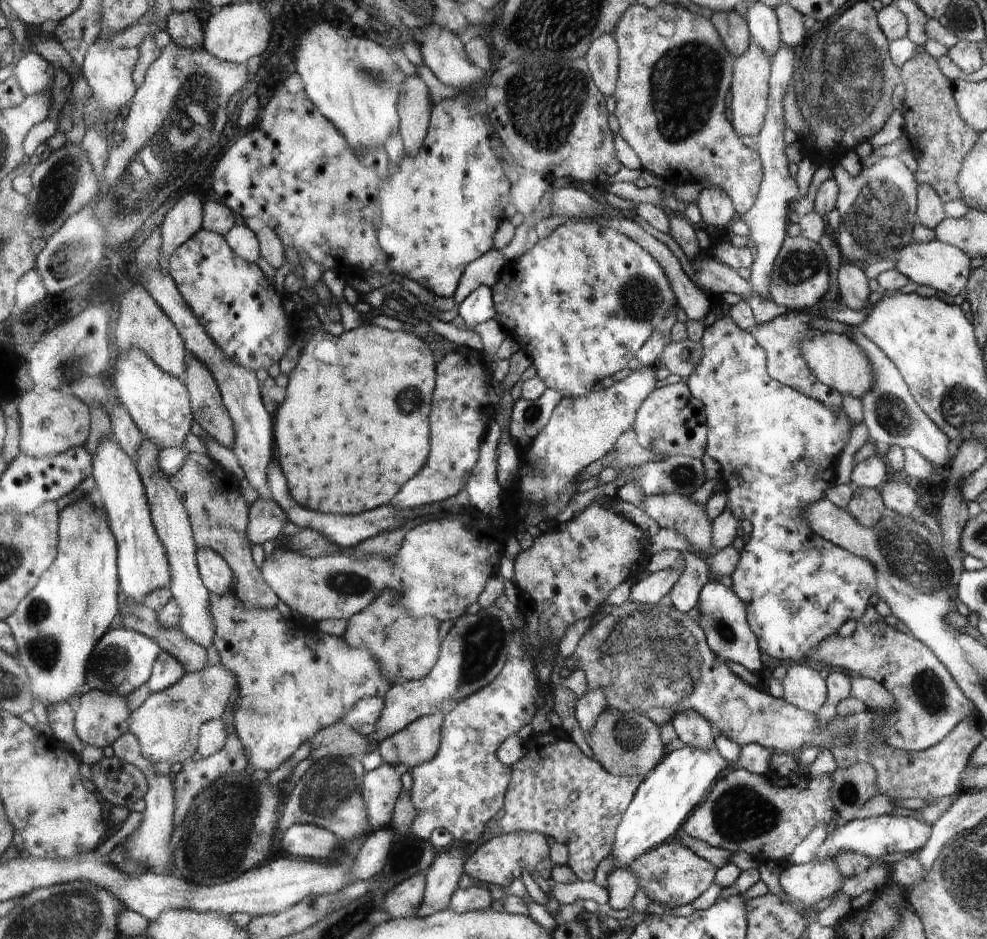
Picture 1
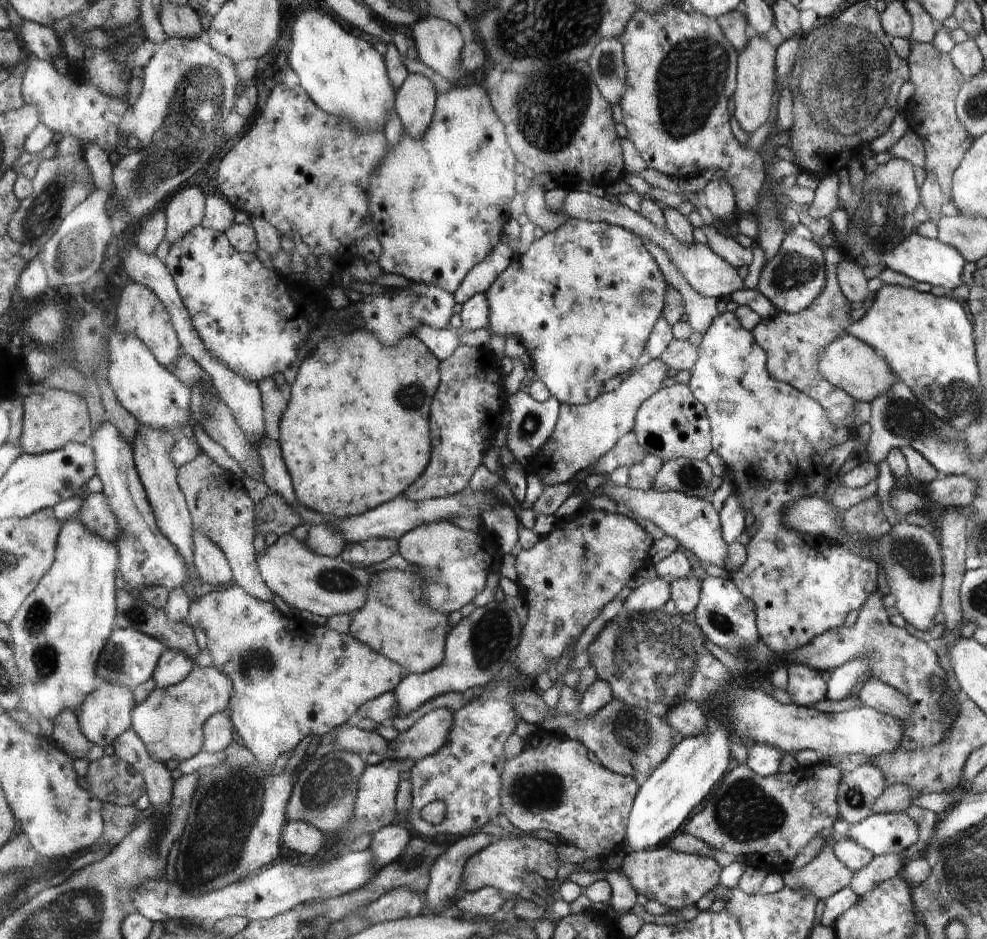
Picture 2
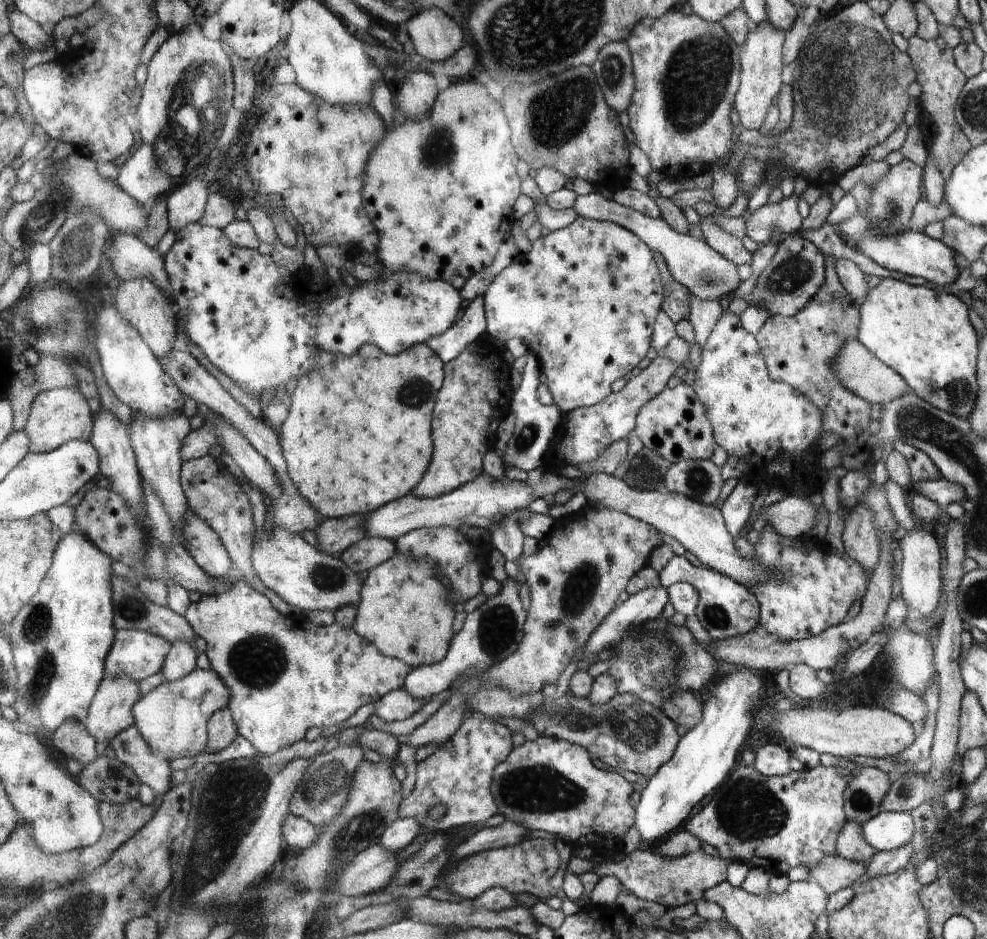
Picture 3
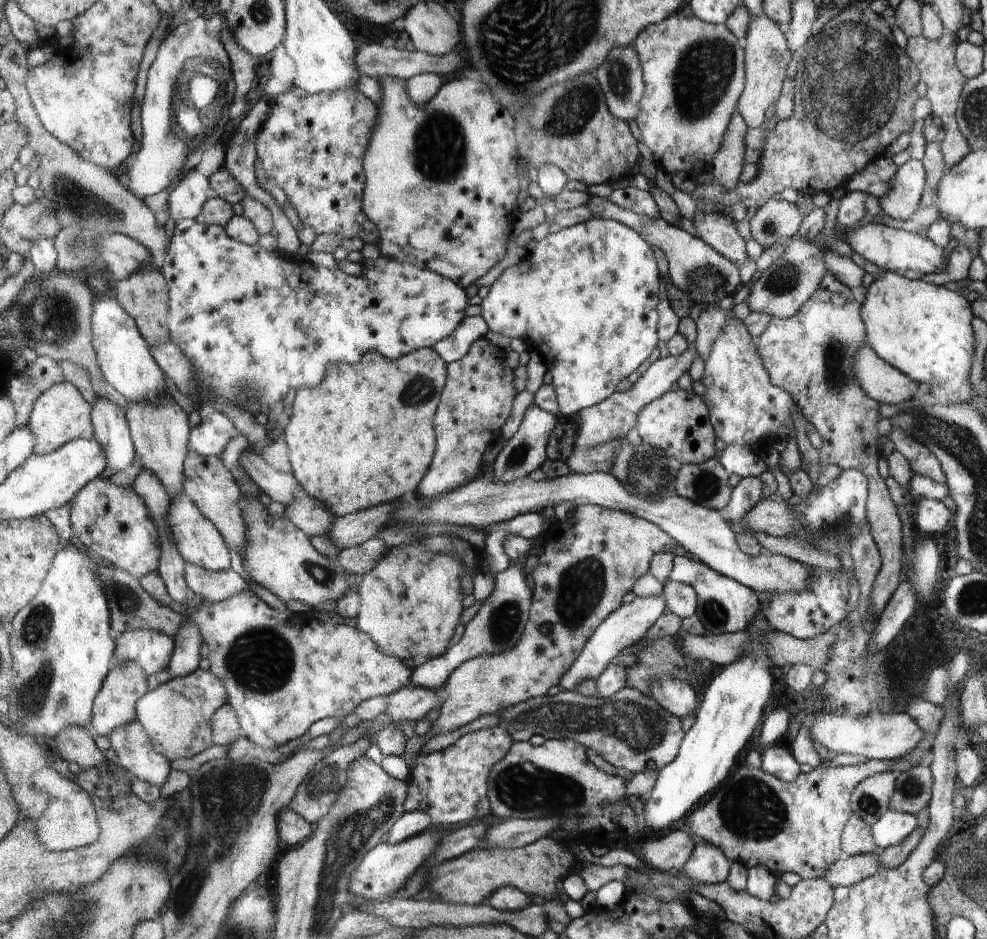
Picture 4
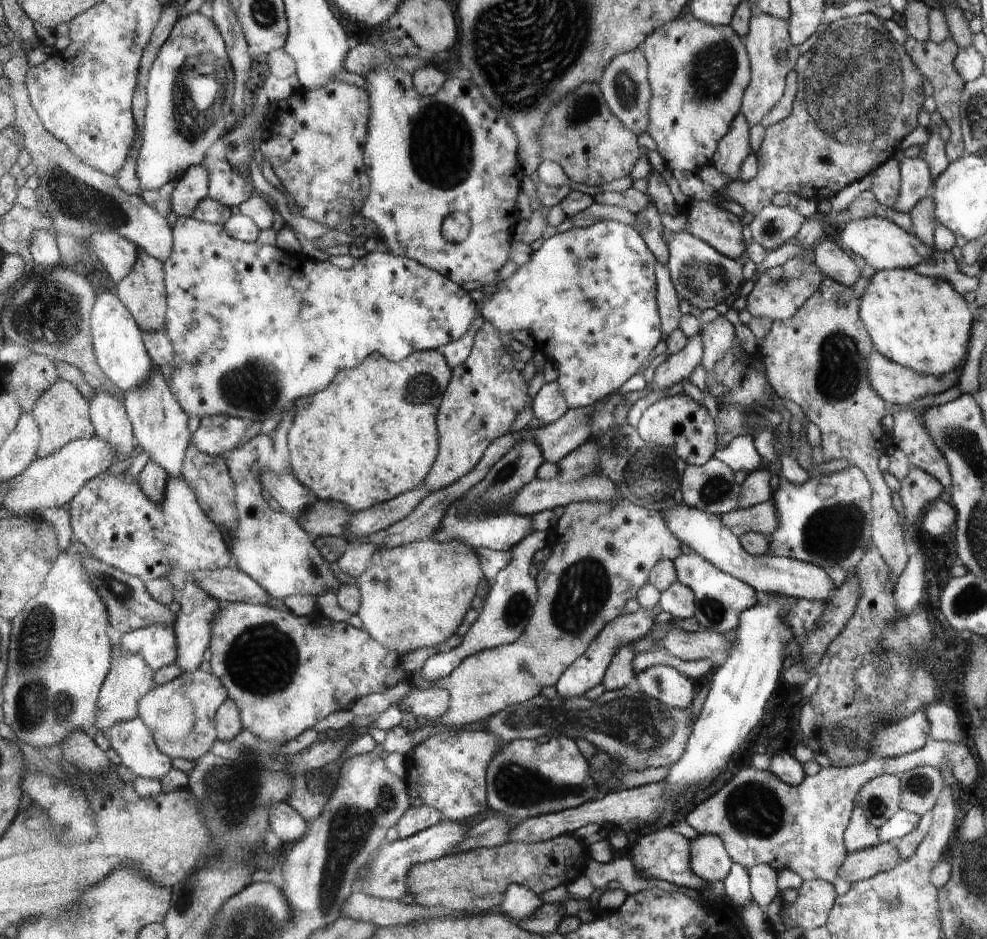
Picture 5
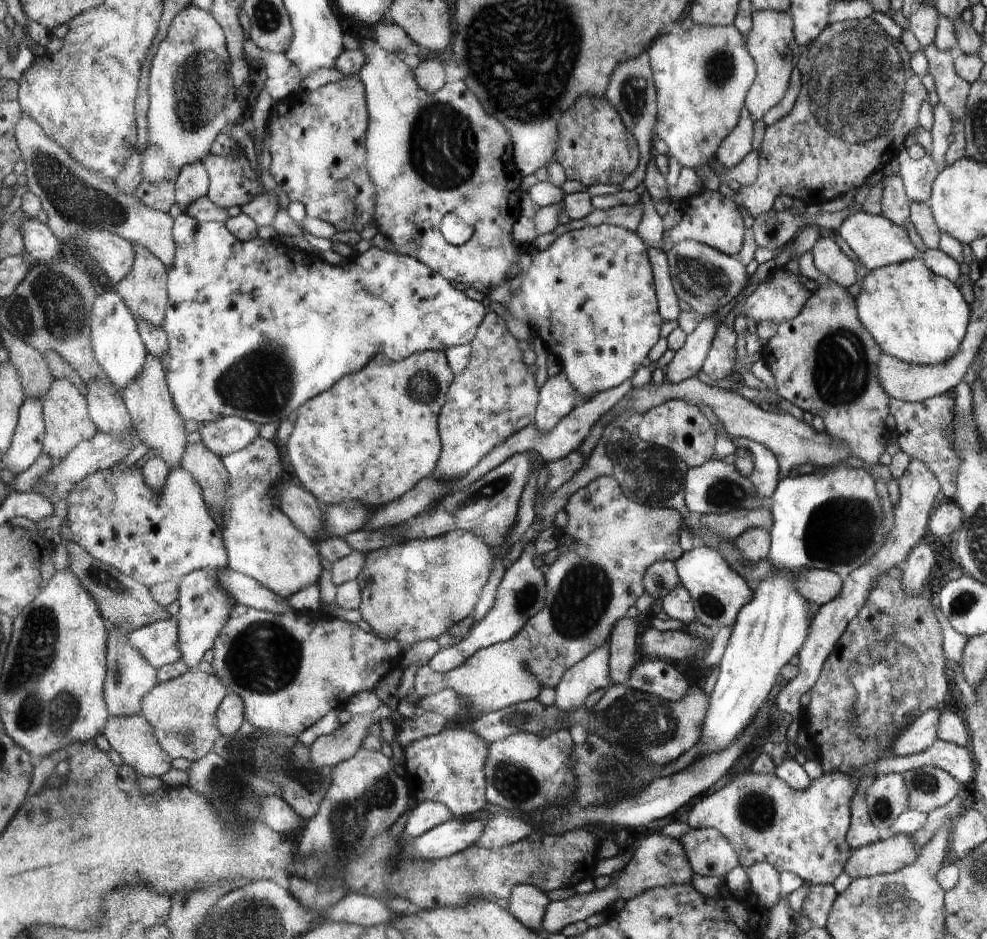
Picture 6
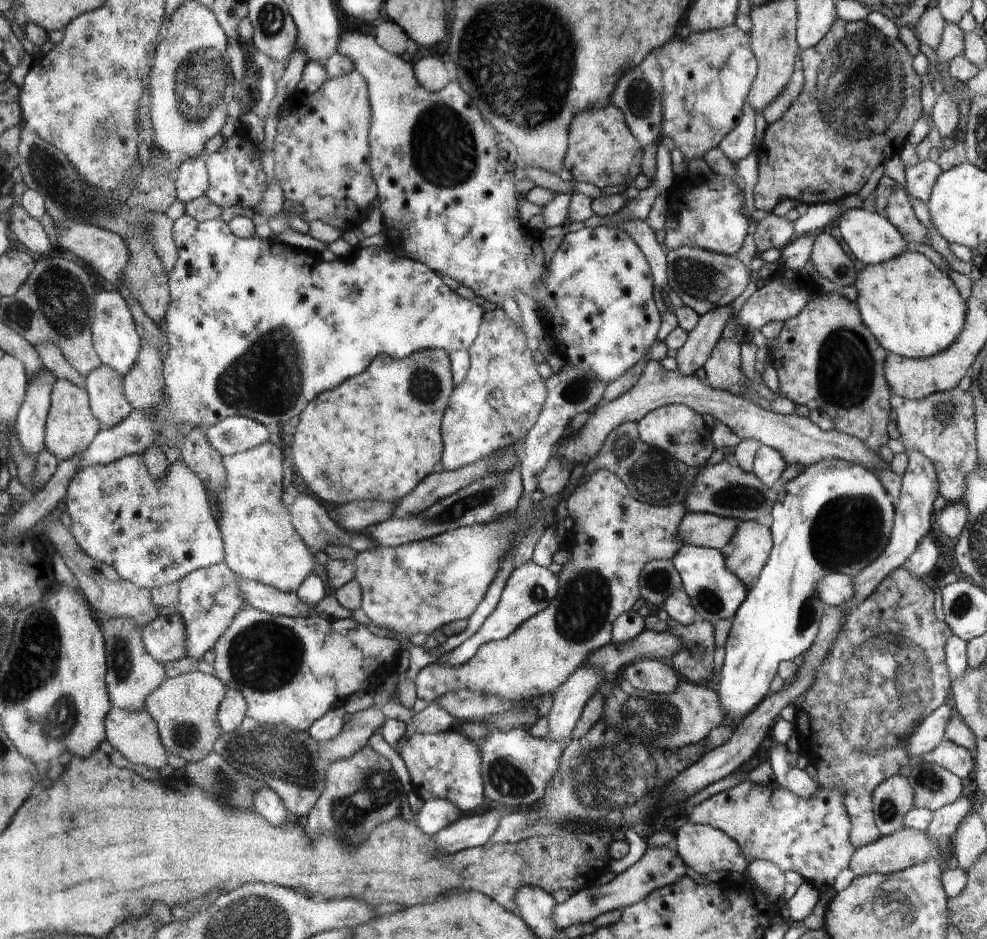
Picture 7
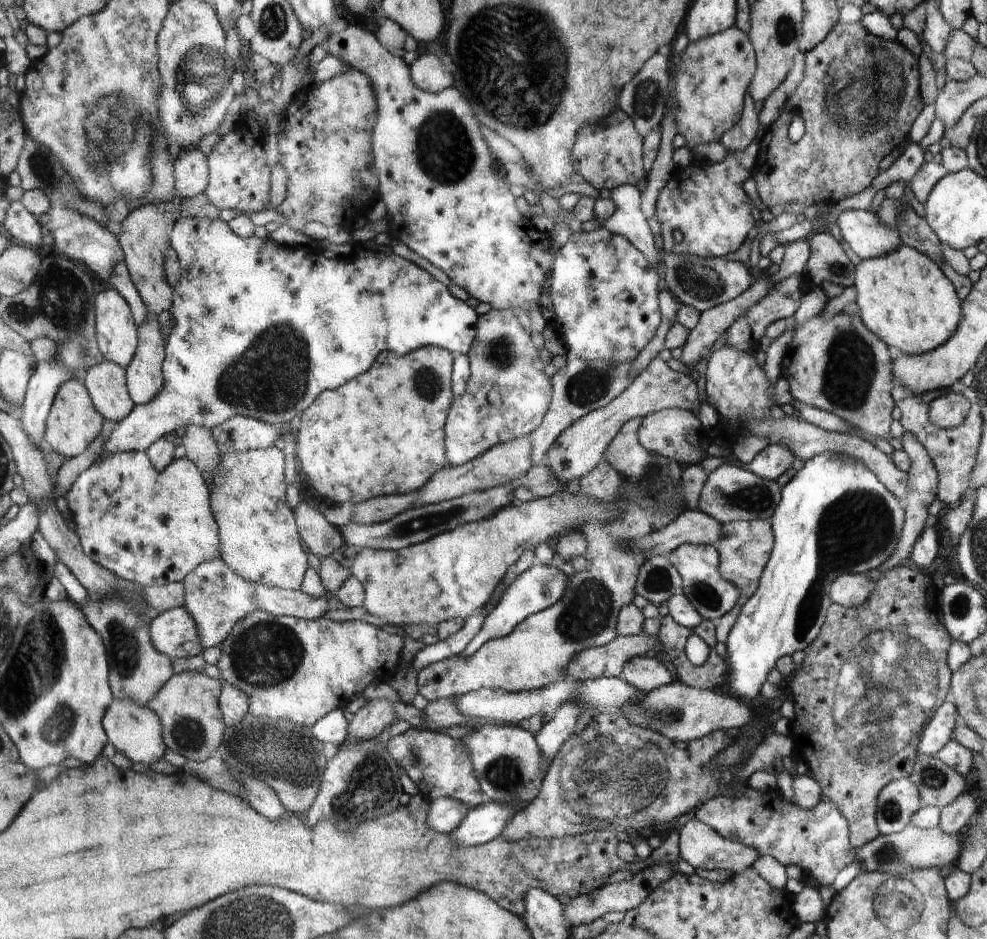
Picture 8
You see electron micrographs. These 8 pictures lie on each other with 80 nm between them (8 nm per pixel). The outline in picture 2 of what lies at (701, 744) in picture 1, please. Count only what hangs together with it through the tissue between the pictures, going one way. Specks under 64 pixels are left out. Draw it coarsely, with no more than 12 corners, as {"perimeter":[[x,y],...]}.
{"perimeter":[[694,702],[668,708],[666,722],[684,738],[704,735],[708,720]]}

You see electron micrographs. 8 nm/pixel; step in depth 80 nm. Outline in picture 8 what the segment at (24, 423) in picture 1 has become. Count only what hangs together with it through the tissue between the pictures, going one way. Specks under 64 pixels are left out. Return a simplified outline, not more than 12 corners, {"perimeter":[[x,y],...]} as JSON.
{"perimeter":[[81,379],[64,384],[45,440],[66,459],[96,442],[105,417]]}

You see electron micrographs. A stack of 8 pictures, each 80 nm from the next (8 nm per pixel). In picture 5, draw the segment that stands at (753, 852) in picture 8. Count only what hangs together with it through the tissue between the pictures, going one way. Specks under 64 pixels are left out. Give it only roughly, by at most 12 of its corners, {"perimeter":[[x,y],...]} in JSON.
{"perimeter":[[715,834],[689,839],[691,869],[722,882],[733,859]]}

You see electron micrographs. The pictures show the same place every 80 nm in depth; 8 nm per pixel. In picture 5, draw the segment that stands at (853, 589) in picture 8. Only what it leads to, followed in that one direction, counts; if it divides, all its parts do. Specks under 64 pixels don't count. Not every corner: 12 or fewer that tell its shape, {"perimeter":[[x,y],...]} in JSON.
{"perimeter":[[662,512],[692,552],[758,592],[824,603],[823,567],[751,555],[718,515]]}

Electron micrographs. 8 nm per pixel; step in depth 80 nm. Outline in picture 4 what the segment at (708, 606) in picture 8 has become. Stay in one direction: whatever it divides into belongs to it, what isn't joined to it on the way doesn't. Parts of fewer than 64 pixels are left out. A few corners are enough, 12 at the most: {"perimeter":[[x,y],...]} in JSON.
{"perimeter":[[675,555],[671,580],[692,585],[707,632],[744,631],[754,589]]}

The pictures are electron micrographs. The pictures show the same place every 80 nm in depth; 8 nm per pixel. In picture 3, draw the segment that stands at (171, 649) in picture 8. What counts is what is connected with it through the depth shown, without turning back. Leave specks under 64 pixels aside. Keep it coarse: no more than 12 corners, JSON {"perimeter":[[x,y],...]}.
{"perimeter":[[120,629],[107,657],[111,675],[137,683],[161,672],[172,644]]}

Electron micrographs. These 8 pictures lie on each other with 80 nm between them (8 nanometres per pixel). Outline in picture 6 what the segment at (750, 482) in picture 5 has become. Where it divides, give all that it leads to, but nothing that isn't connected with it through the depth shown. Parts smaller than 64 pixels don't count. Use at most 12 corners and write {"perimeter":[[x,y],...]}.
{"perimeter":[[730,437],[750,450],[753,481],[760,496],[771,497],[781,479],[778,459],[767,446]]}

